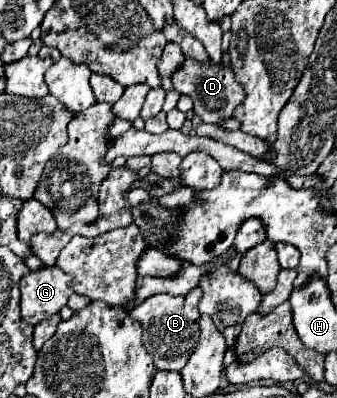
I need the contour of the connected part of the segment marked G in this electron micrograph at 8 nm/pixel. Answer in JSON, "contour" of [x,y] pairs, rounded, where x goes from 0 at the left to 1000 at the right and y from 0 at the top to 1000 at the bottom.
{"contour":[[[125,666],[119,676],[77,686],[59,701],[65,802],[89,817],[113,817],[119,807],[172,786],[214,741],[214,726],[202,721],[208,706],[214,691],[190,686],[166,666]]]}

